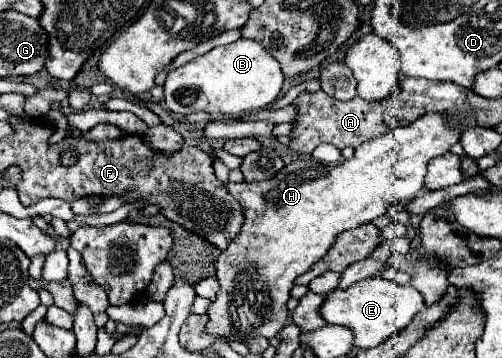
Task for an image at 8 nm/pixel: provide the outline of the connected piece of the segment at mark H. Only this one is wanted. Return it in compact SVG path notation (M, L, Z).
M428 112L408 126L394 128L382 134L380 138L364 142L362 146L356 148L350 160L344 160L338 166L326 166L316 160L296 160L286 164L278 176L264 180L260 184L230 182L226 178L224 184L228 192L240 202L244 210L244 224L238 236L228 244L228 248L220 254L216 262L220 292L208 308L210 320L206 324L206 332L242 342L254 336L264 336L264 338L276 336L288 324L286 302L290 298L294 280L302 272L306 272L322 256L322 252L330 248L330 244L340 232L372 222L400 200L416 198L424 188L428 162L436 156L450 152L452 146L460 144L460 138L466 132L470 120L472 116L452 114L452 112L444 112L444 114Z

